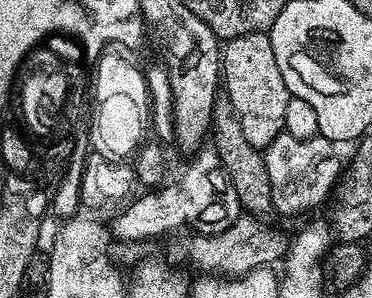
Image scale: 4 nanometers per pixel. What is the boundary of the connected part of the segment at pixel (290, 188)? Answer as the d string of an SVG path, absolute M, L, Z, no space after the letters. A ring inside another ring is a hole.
M284 132L267 146L263 159L269 172L269 188L273 192L273 207L276 211L303 214L321 205L338 176L340 179L339 158L335 155L336 143L322 136L314 137L298 138L295 134Z

